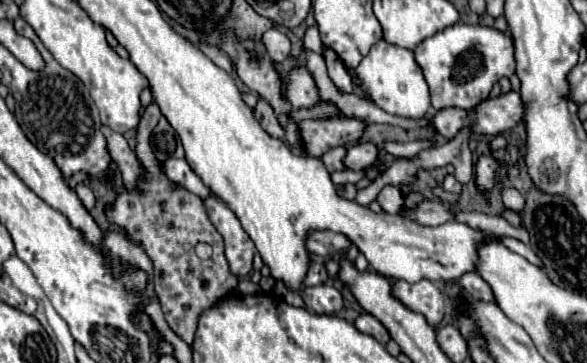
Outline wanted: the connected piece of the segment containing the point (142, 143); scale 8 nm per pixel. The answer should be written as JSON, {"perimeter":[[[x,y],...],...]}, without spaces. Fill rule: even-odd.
{"perimeter":[[[152,100],[138,124],[136,134],[136,154],[146,170],[146,178],[144,182],[140,182],[138,192],[124,190],[118,196],[116,204],[108,210],[108,220],[124,228],[126,236],[138,242],[150,256],[154,264],[154,290],[158,294],[166,322],[190,346],[196,334],[196,320],[200,318],[200,312],[204,312],[206,308],[222,300],[226,294],[236,290],[238,278],[228,268],[222,236],[208,220],[202,200],[184,188],[174,190],[172,182],[160,170],[160,164],[152,154],[150,136],[160,116],[162,112]],[[198,242],[206,242],[212,246],[212,256],[208,260],[200,260],[196,256],[194,246]]]}

